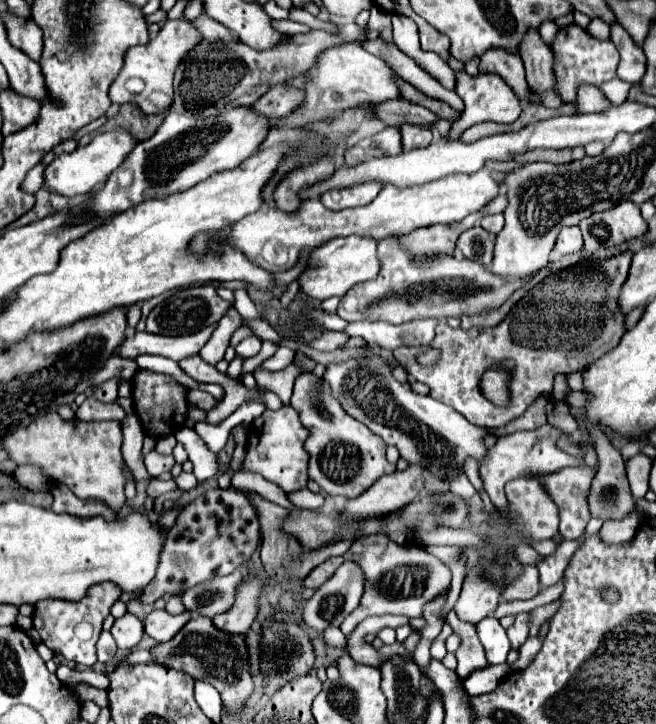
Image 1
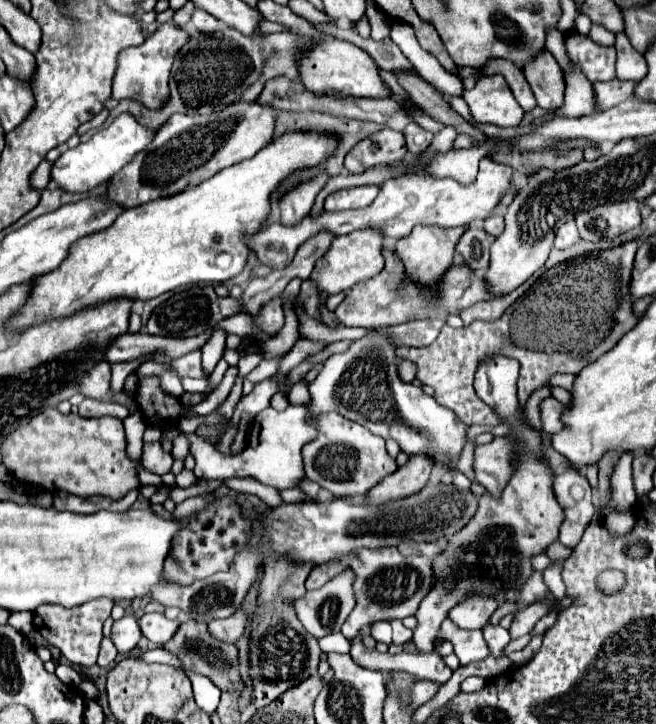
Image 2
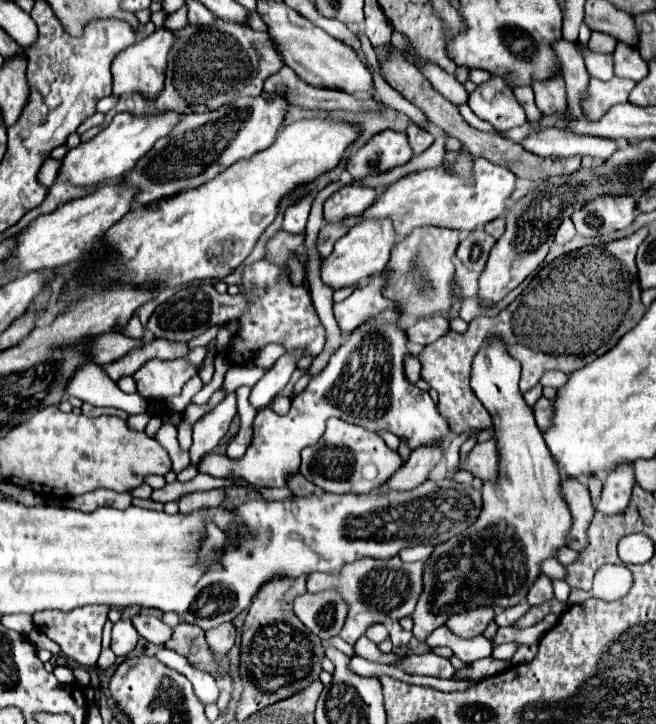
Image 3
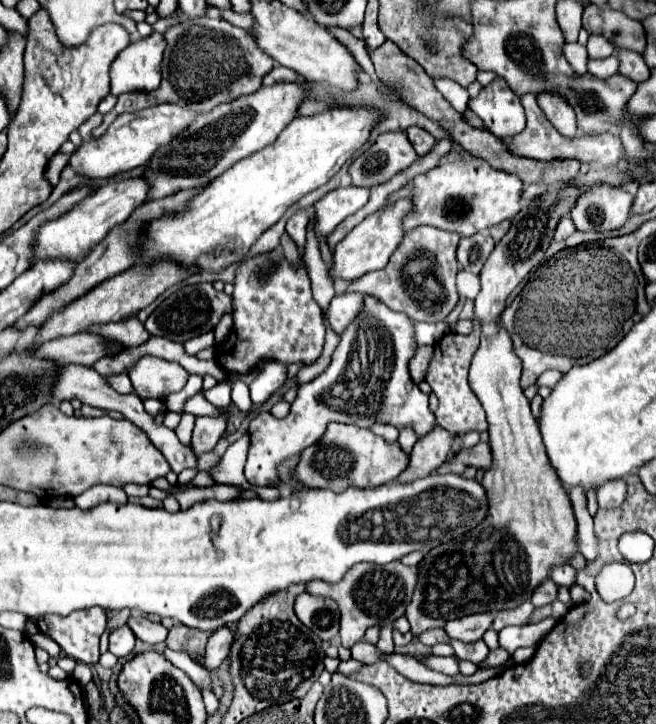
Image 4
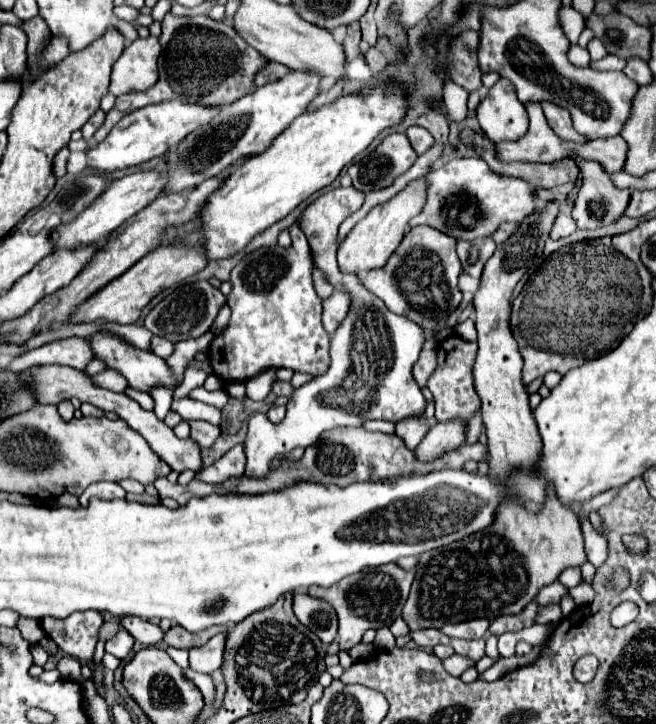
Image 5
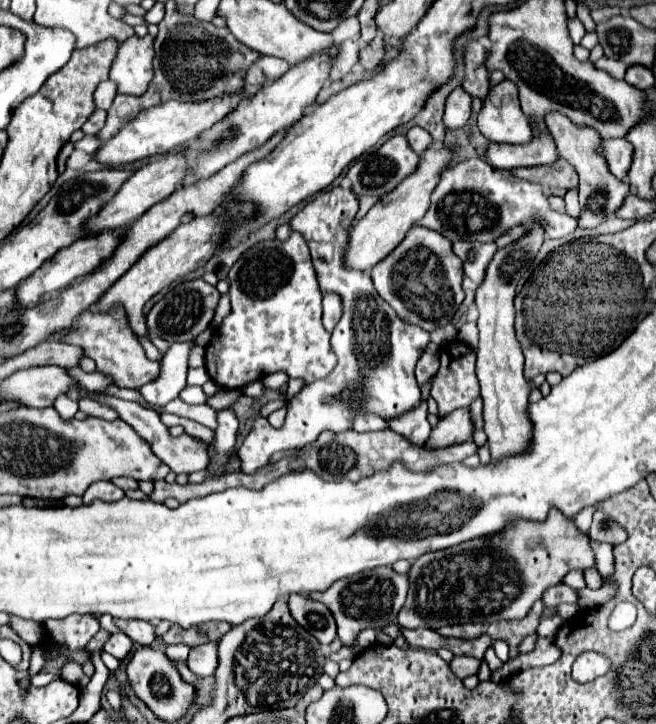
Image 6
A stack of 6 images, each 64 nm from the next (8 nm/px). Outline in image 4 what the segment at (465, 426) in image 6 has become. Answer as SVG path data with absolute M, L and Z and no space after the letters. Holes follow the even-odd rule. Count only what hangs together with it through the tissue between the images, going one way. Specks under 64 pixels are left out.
M434 428L428 436L420 438L410 454L408 468L396 478L396 482L410 484L412 480L428 476L434 468L440 468L440 464L448 460L452 440L454 436L444 428Z

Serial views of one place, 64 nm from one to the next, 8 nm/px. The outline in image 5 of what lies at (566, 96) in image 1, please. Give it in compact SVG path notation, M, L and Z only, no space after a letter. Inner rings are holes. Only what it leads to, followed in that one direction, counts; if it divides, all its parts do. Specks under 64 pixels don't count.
M606 56L606 58L602 58L602 60L598 60L598 62L590 62L590 66L594 68L594 70L600 70L600 72L604 72L604 70L616 70L616 72L620 72L622 68L626 66L626 60L620 60L620 56Z

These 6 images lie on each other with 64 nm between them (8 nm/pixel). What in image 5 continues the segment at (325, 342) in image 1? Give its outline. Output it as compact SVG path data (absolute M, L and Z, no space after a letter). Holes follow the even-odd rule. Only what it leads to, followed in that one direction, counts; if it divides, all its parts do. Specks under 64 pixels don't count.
M268 368L268 370L262 372L260 376L248 380L248 382L246 382L246 392L248 392L248 396L256 396L256 400L264 400L264 398L270 394L274 382L276 382L276 372L278 372L276 368Z

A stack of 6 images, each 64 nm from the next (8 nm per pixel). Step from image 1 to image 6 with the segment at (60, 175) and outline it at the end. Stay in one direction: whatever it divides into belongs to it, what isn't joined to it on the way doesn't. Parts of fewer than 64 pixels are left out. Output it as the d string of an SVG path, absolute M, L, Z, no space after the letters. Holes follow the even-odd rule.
M246 88L246 90L242 90L242 94L238 92L236 96L220 96L216 100L206 100L206 102L168 100L164 104L152 106L152 108L140 112L138 116L134 116L132 120L128 120L120 128L118 134L114 134L100 150L94 152L94 158L100 164L106 164L108 168L116 168L116 166L132 164L136 160L146 160L146 158L156 156L156 154L168 154L176 148L182 148L188 140L192 140L202 130L210 128L214 122L224 118L242 98L250 96L252 92L254 92L254 88Z

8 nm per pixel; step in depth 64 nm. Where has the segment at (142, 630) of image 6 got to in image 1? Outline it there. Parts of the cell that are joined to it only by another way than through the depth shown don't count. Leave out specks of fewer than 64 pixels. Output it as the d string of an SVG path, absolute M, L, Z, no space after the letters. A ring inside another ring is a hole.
M152 610L144 620L144 630L148 636L152 636L156 642L168 642L184 624L190 620L190 612L182 614L168 614L166 610Z

